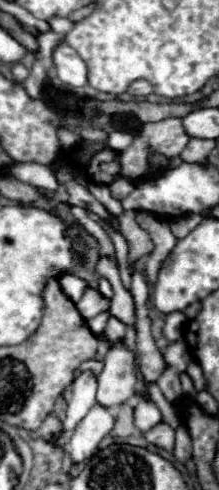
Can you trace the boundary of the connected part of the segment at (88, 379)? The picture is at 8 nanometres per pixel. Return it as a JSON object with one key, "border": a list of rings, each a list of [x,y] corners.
{"border":[[[81,372],[73,384],[73,398],[67,406],[67,418],[63,420],[63,428],[55,440],[57,446],[65,448],[65,444],[69,442],[69,438],[75,432],[75,426],[79,424],[79,420],[89,412],[89,408],[95,404],[95,392],[97,392],[97,378],[91,372]]]}

